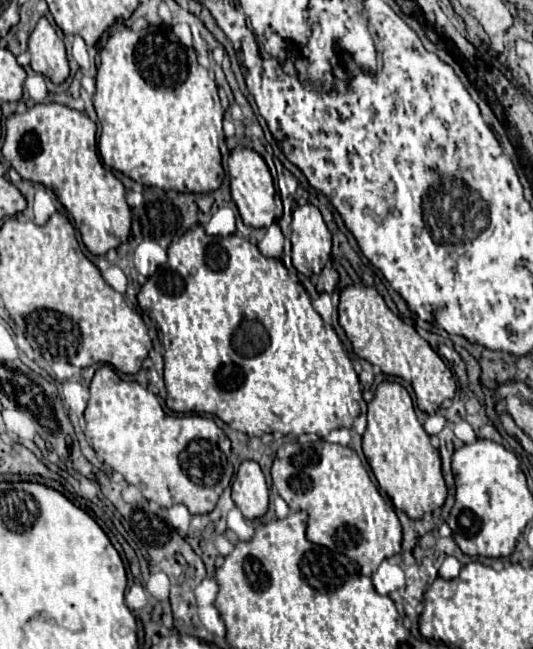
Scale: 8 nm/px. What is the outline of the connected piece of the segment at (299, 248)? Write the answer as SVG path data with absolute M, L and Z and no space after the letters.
M315 205L293 211L291 222L292 264L299 273L319 275L331 259L331 233Z

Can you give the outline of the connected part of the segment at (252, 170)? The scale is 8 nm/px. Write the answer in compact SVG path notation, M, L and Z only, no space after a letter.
M237 147L235 151L231 151L227 165L229 165L231 195L233 195L233 201L239 209L243 223L249 227L269 227L271 223L280 219L283 213L282 201L274 186L271 171L269 171L267 163L263 161L263 157L259 153L255 153L253 149Z

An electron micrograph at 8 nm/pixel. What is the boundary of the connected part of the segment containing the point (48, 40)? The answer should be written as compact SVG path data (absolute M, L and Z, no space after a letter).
M45 17L39 19L37 27L29 37L29 53L31 53L31 69L35 73L45 75L53 83L63 83L69 77L65 45Z

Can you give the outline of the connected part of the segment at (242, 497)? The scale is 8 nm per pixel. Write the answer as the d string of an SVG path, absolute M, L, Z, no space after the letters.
M243 461L233 481L233 503L247 519L257 519L267 513L269 491L265 477L255 461Z

